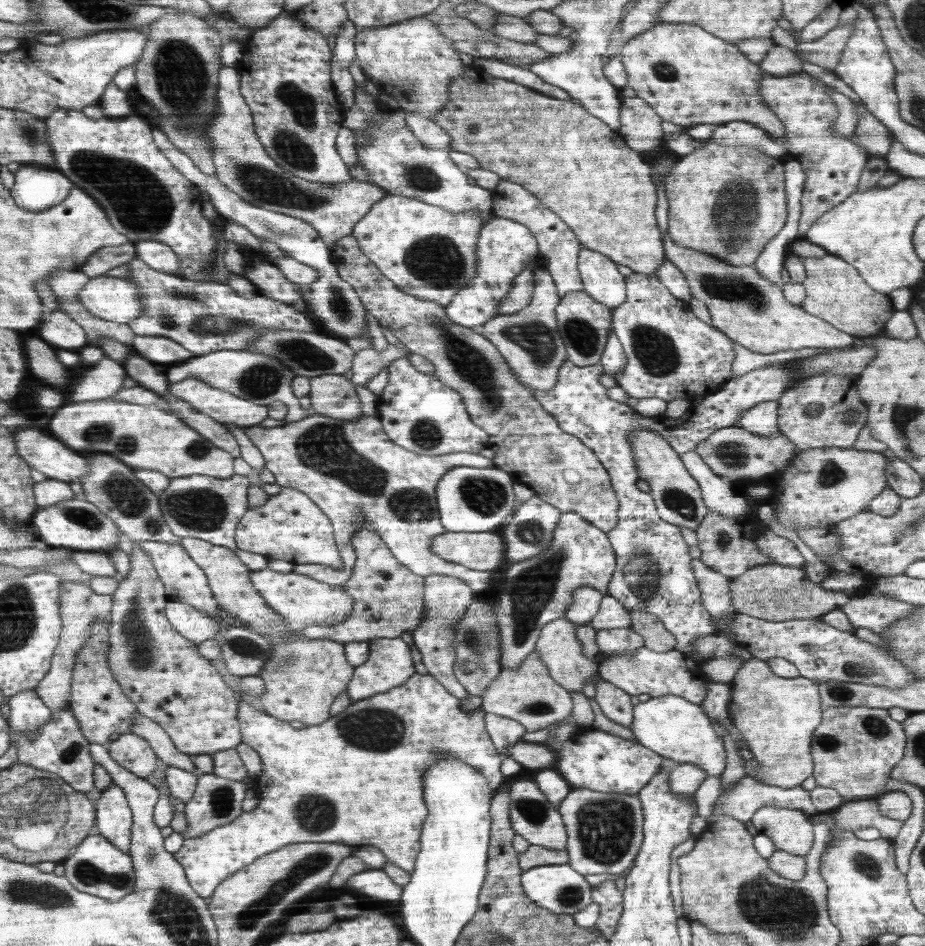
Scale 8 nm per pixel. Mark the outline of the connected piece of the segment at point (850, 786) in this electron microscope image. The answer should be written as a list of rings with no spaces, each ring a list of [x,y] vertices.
[[[864,705],[852,708],[826,707],[823,709],[821,717],[822,720],[820,721],[820,724],[817,726],[817,729],[814,731],[813,740],[811,741],[811,756],[814,764],[812,778],[816,779],[816,785],[836,790],[836,792],[847,801],[862,800],[866,798],[876,798],[877,796],[884,794],[884,787],[886,787],[886,783],[888,783],[888,778],[890,778],[892,769],[894,769],[894,767],[898,765],[898,762],[902,760],[902,757],[904,757],[907,738],[905,737],[905,732],[902,728],[901,722],[893,720],[886,709],[870,708],[865,707]]]

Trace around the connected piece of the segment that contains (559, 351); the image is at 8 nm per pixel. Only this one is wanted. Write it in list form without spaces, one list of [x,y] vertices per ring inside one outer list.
[[[546,267],[534,270],[533,282],[535,290],[528,306],[516,313],[494,316],[479,331],[496,348],[520,384],[530,387],[532,392],[548,392],[556,382],[557,370],[568,357],[556,323],[555,309],[560,297]]]

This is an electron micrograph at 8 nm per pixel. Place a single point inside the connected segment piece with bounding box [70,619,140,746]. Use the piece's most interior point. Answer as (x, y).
(98, 703)

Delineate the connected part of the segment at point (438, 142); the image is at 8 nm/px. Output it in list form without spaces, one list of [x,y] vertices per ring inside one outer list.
[[[405,113],[406,126],[423,145],[433,149],[450,150],[450,135],[431,118],[414,113]]]

